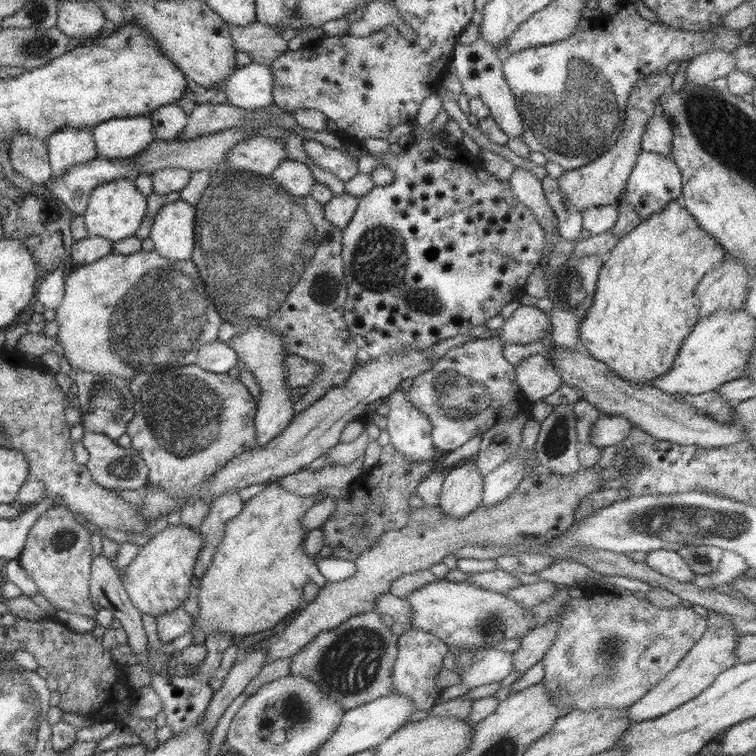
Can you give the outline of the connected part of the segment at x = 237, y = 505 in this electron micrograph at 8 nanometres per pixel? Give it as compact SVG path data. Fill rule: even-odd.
M228 491L214 498L210 512L202 524L196 527L205 540L195 566L194 575L197 578L204 577L207 568L210 568L217 548L224 538L226 523L238 516L244 505L245 500L242 500L239 491Z

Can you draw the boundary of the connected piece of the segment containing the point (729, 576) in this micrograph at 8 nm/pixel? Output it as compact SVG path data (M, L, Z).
M725 550L716 570L710 574L696 575L696 579L692 579L688 584L694 584L698 588L708 588L708 590L718 587L726 589L747 570L749 570L749 564L739 552Z

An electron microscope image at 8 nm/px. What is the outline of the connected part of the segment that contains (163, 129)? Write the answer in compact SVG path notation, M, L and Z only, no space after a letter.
M175 103L158 108L150 119L154 124L155 139L172 141L186 129L188 113Z

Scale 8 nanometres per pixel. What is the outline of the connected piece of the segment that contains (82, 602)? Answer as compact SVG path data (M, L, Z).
M66 505L54 506L32 525L18 560L36 582L39 594L56 610L95 618L98 607L90 600L89 590L93 561L91 534L82 523L76 521L74 513Z

